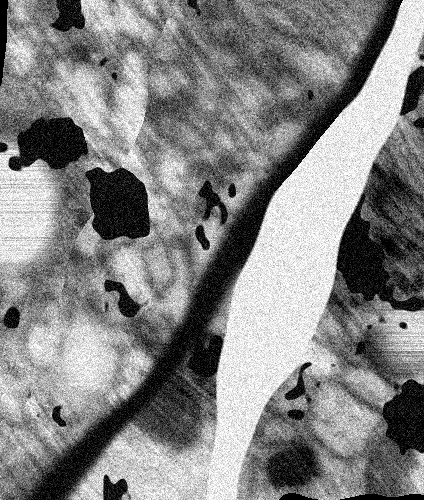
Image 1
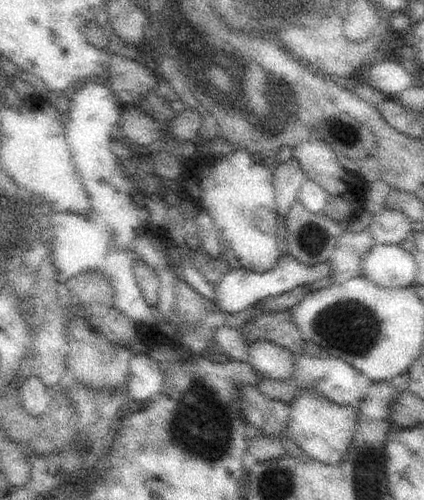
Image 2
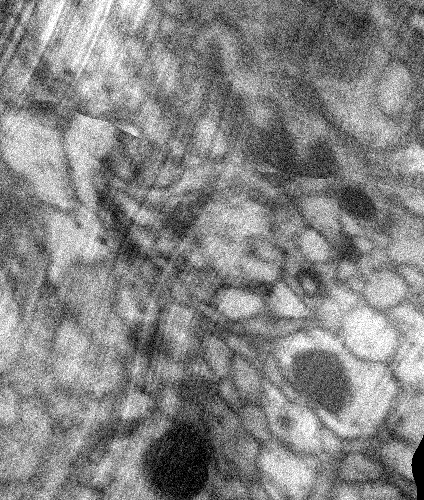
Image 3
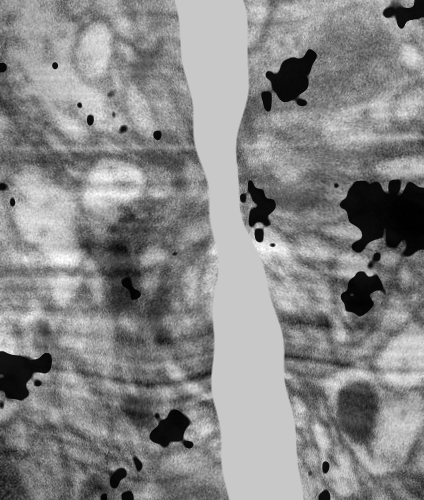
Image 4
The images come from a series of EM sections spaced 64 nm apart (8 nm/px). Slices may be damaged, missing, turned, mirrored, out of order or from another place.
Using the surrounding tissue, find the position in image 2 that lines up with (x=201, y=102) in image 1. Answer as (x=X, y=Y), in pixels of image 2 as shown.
(x=172, y=93)

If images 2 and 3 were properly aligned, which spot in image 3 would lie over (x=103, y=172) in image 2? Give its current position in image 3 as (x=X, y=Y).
(x=92, y=185)

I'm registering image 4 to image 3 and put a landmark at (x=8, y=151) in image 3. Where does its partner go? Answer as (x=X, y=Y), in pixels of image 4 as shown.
(x=22, y=213)

